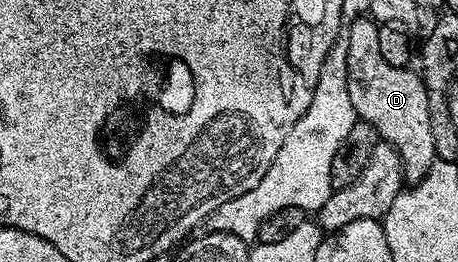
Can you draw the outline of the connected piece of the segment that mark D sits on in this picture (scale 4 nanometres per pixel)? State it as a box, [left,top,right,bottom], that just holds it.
[346,17,436,184]

